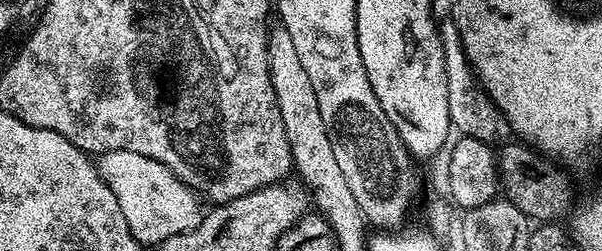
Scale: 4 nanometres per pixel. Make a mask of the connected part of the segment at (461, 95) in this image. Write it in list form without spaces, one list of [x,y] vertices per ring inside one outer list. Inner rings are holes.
[[[451,19],[439,22],[441,47],[443,48],[443,61],[446,67],[446,95],[450,119],[457,134],[463,138],[482,140],[492,145],[507,140],[512,133],[511,127],[505,121],[504,115],[492,103],[491,99],[479,85],[475,71],[469,65],[461,43],[461,35]]]

